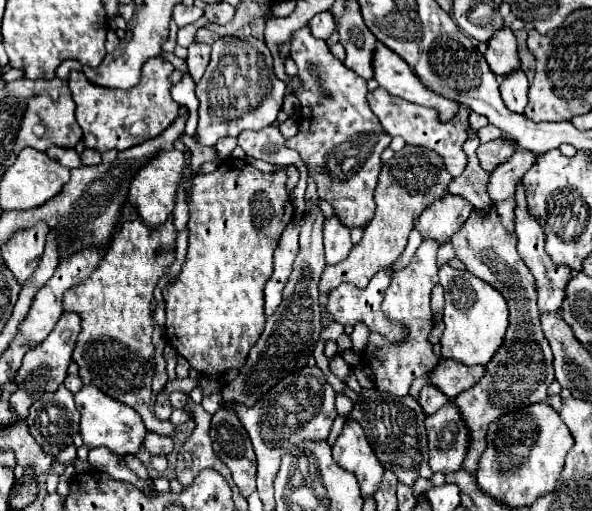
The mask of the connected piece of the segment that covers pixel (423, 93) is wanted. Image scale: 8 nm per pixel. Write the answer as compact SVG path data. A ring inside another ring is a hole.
M382 42L376 44L376 50L372 54L372 70L374 80L392 96L400 96L422 106L432 106L440 112L440 120L450 120L458 110L456 102L440 98L438 94L422 86L408 64L404 64L398 54L392 54L392 50L388 50Z

